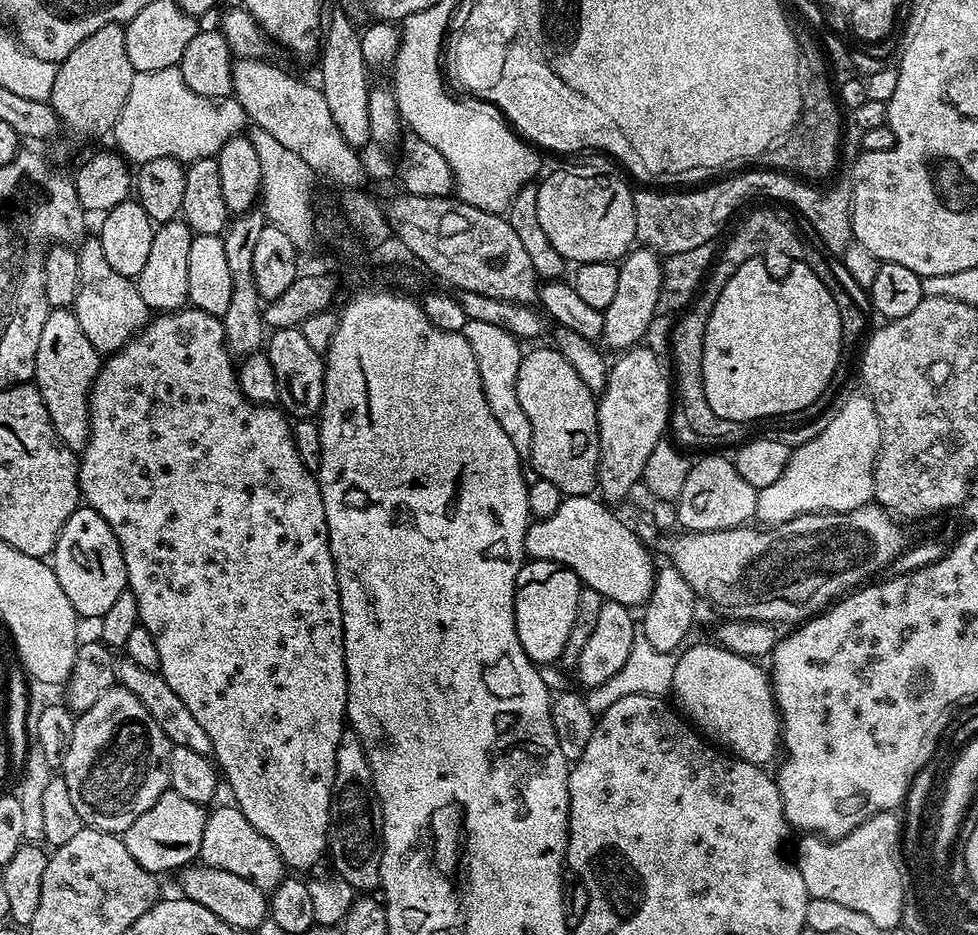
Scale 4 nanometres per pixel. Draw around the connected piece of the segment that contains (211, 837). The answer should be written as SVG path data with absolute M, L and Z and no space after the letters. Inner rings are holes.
M215 808L208 812L199 863L218 870L230 870L230 874L238 874L238 878L254 882L254 886L261 888L265 894L275 892L286 875L286 865L278 850L274 850L272 843L262 834L258 834L258 830L250 826L250 822L246 822L246 814L242 814L240 808Z

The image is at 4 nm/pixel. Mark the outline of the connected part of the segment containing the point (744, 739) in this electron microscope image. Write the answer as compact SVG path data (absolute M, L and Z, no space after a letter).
M711 643L696 644L693 648L685 647L675 657L676 665L674 666L671 695L676 696L677 702L684 707L682 709L683 715L690 718L691 723L701 733L709 732L710 735L717 736L721 740L719 743L731 755L751 764L768 766L772 760L772 755L778 752L782 744L780 709L777 708L776 696L772 693L769 673L765 669L763 672L756 665L759 663L755 659L734 654L730 650L720 647L719 643Z

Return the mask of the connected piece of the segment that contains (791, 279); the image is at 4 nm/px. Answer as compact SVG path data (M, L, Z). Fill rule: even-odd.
M760 258L747 260L742 262L742 266L738 266L738 270L734 270L734 278L730 278L730 282L722 286L722 294L718 294L718 302L714 302L714 310L710 310L710 322L706 322L706 338L702 350L702 382L706 386L706 402L710 402L710 410L714 410L718 418L749 422L748 420L760 420L763 416L784 416L787 412L800 412L803 408L810 407L824 391L829 391L832 377L841 367L840 352L842 353L844 343L842 318L838 314L838 302L834 302L822 278L807 262L796 262L791 265L793 268L785 274L784 280L775 280L768 273L764 262Z

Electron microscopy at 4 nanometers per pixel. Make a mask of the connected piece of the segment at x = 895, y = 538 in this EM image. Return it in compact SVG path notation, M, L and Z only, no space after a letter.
M873 502L849 512L802 514L793 520L757 529L745 526L713 532L684 530L661 537L660 548L668 555L667 563L676 568L678 574L686 578L686 582L690 582L697 597L701 601L709 600L718 611L725 612L725 617L733 620L761 620L777 626L796 626L824 611L849 590L880 574L875 572L887 569L906 547L904 532L899 526L892 513Z

